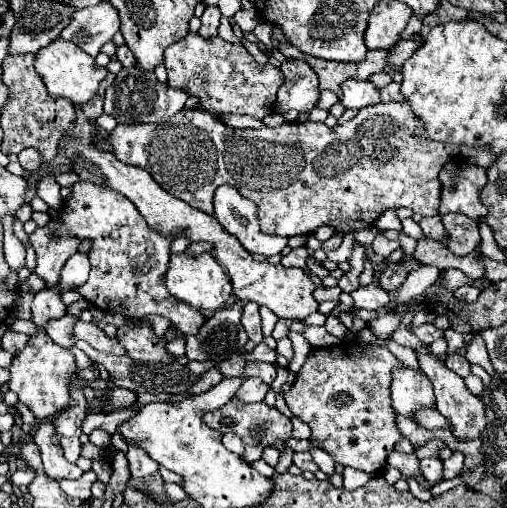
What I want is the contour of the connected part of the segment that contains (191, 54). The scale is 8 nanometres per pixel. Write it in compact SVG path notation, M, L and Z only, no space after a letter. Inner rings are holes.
M187 33L181 41L169 45L163 63L169 75L167 85L183 89L189 97L197 97L197 107L219 119L223 115L251 115L255 119L271 115L277 89L283 83L283 75L277 67L271 63L259 65L241 43L229 43L221 37L201 39L199 33Z

